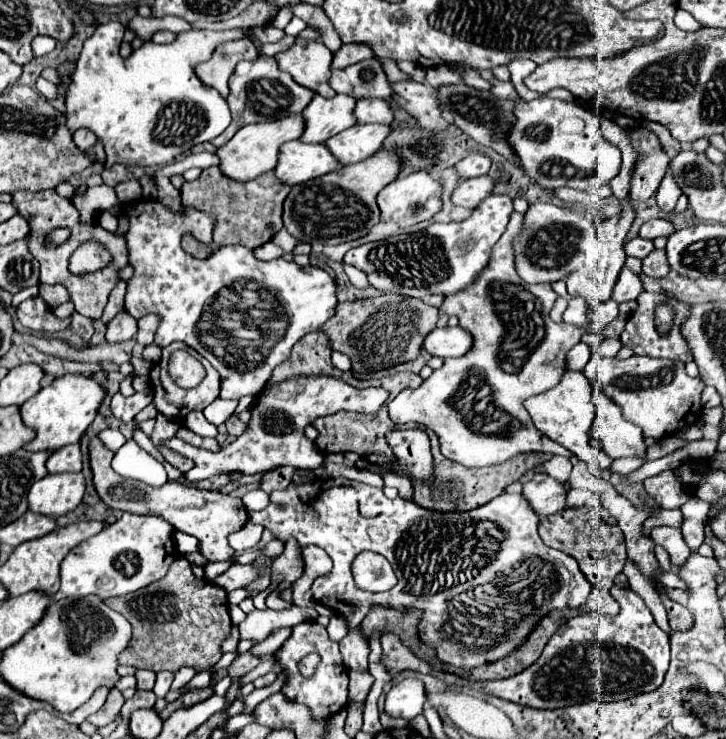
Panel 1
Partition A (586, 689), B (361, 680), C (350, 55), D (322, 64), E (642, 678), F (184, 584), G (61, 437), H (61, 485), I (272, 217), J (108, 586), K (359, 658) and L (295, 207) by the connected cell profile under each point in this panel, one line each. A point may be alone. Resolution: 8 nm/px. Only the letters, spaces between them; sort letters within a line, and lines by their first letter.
A E
B
C
D
F
G
H
I
J
K
L

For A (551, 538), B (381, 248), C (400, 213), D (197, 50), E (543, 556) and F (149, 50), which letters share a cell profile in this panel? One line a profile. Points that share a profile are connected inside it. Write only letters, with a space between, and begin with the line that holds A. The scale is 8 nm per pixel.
A
B
C
D F
E

